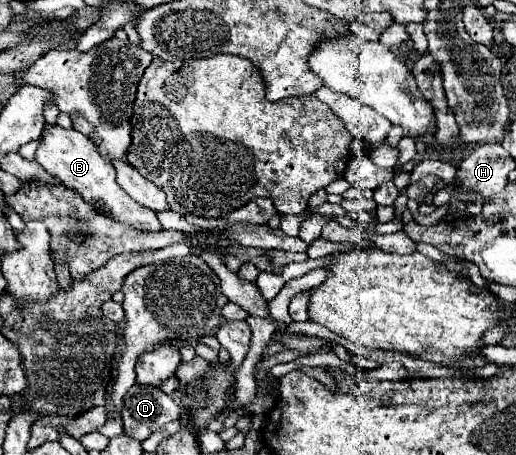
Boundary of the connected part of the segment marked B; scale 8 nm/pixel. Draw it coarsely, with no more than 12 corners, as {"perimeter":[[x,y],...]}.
{"perimeter":[[45,126],[35,160],[113,222],[159,232],[77,130]]}

